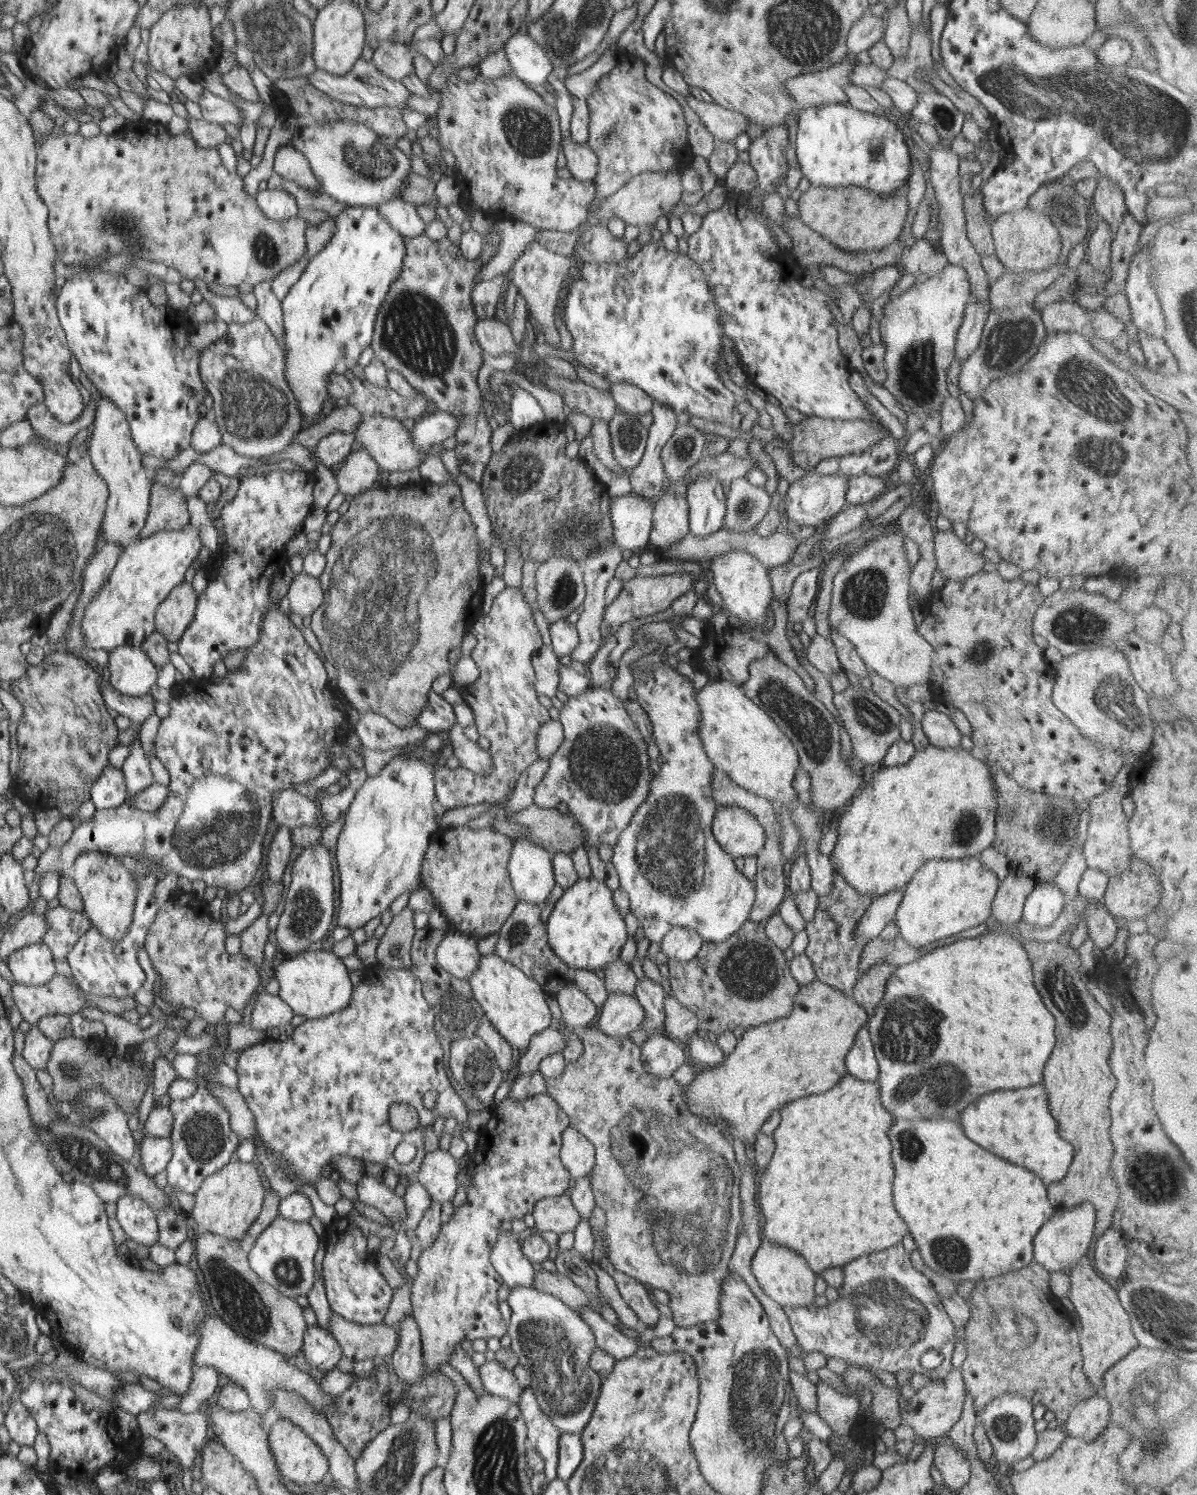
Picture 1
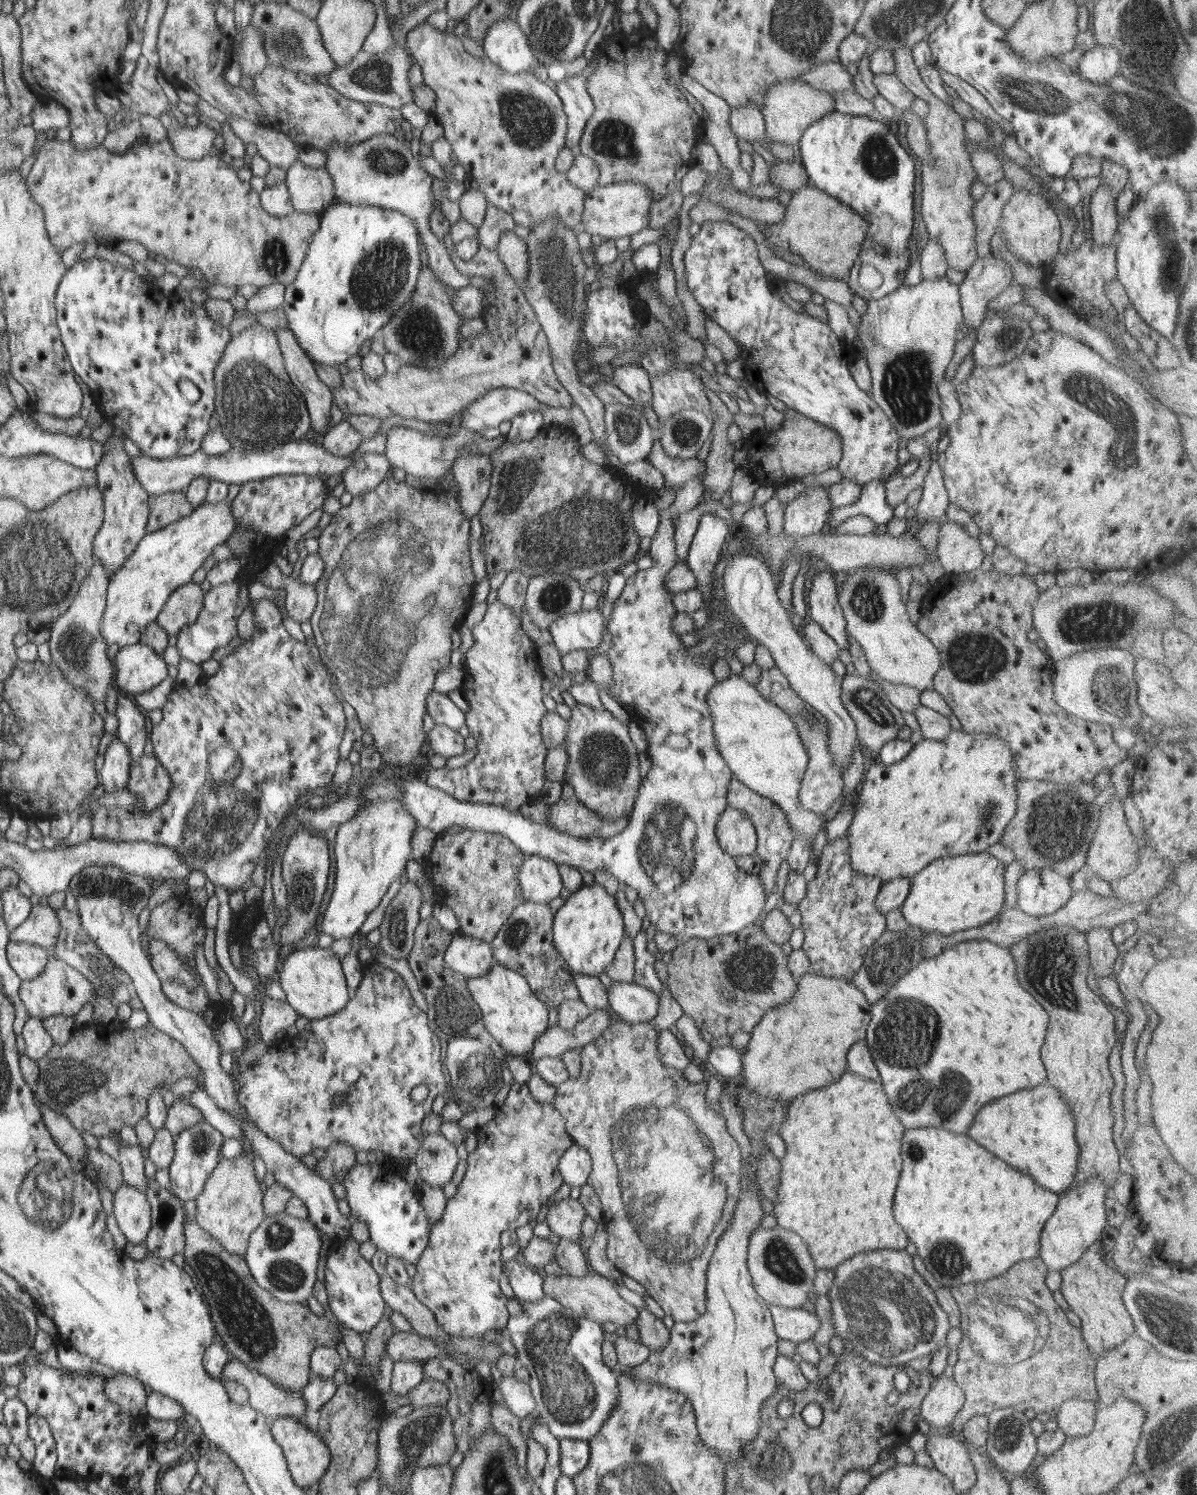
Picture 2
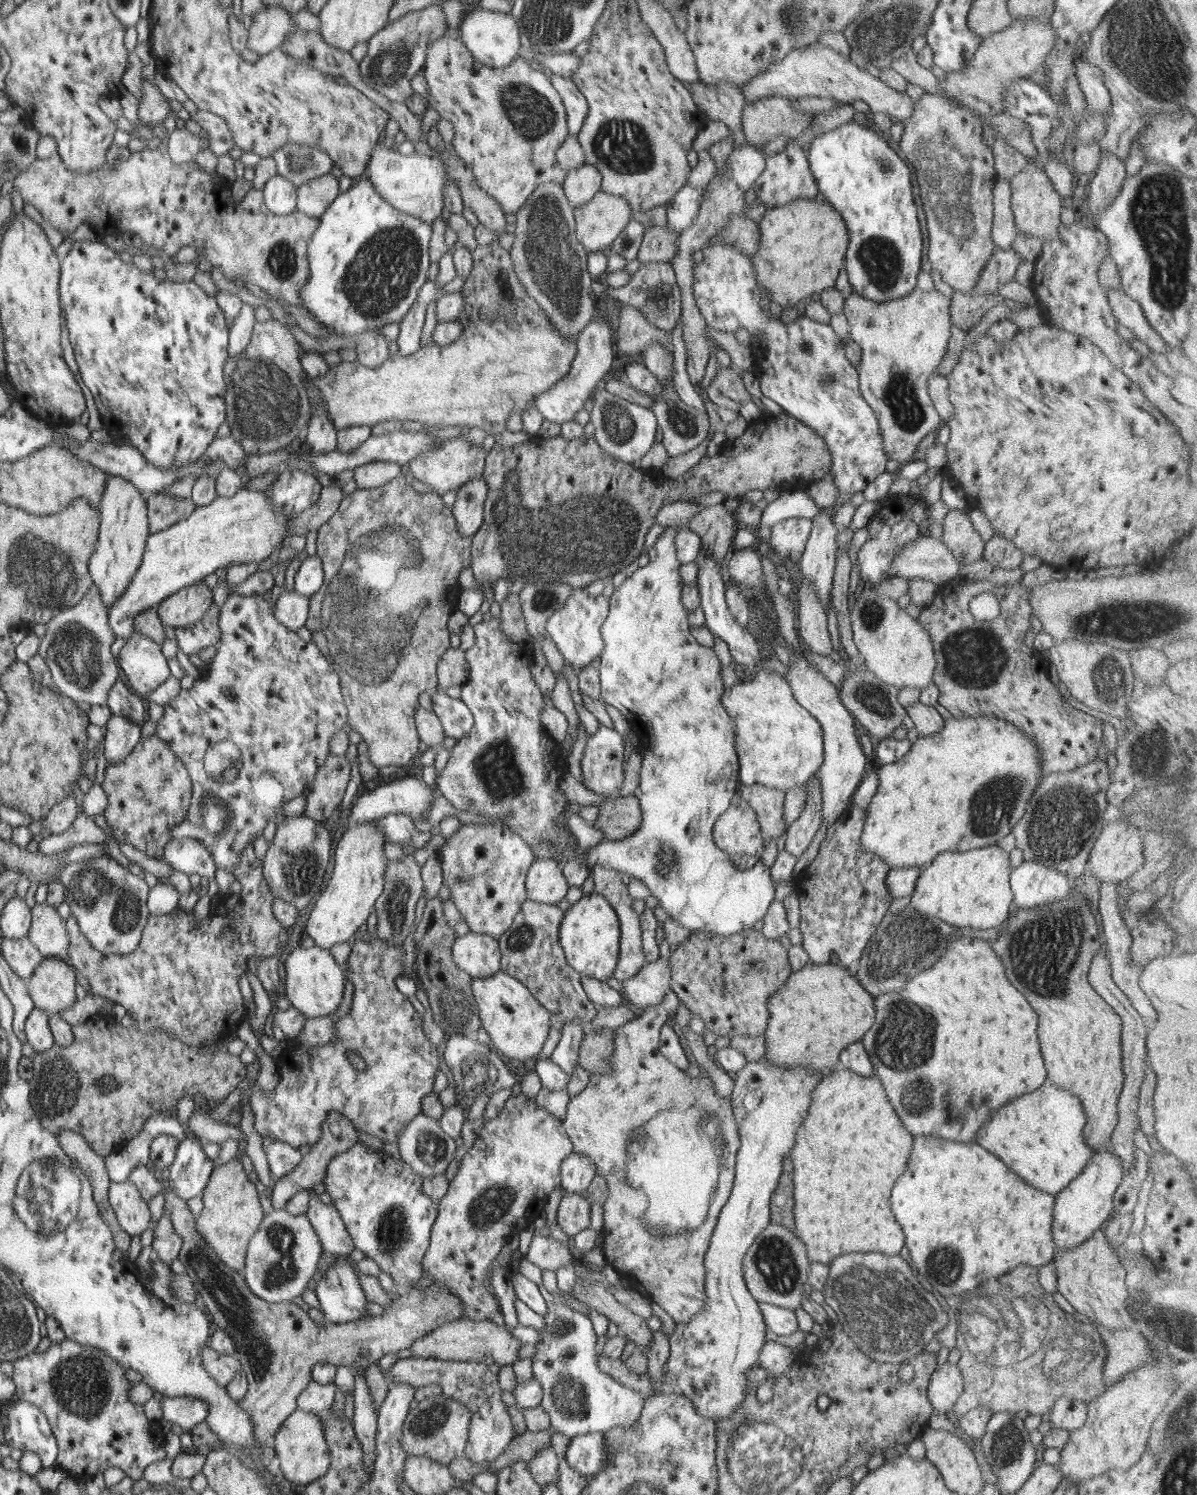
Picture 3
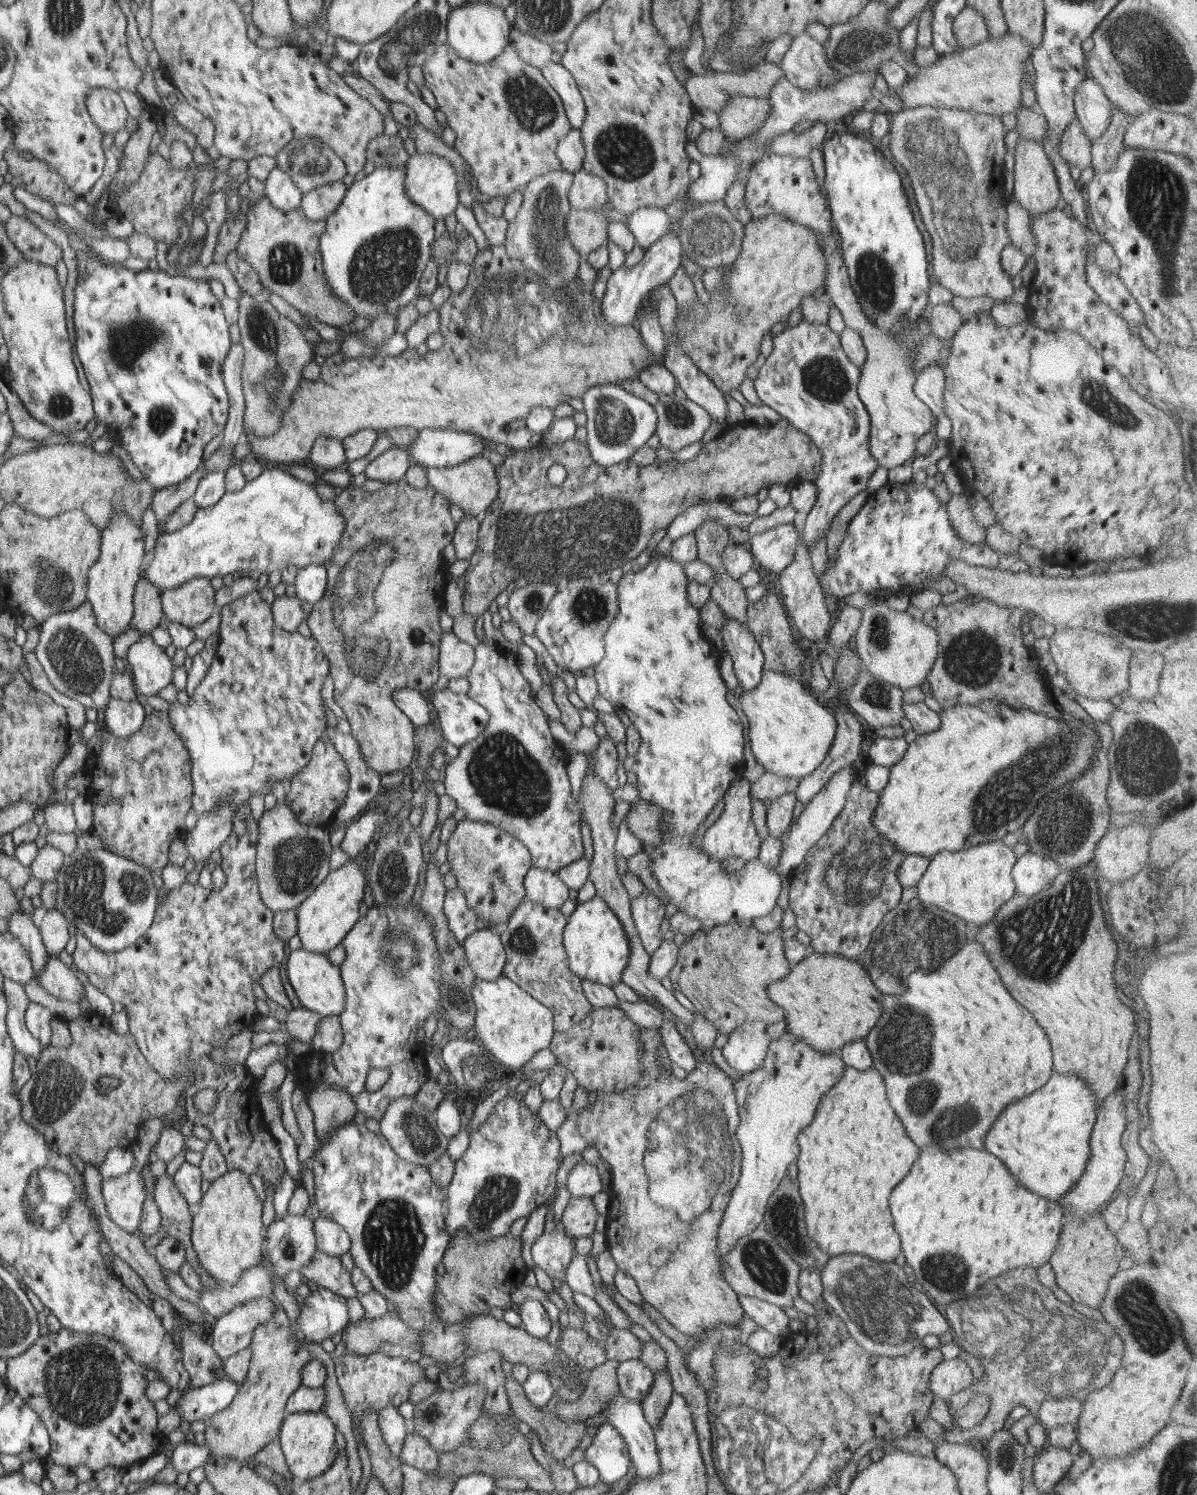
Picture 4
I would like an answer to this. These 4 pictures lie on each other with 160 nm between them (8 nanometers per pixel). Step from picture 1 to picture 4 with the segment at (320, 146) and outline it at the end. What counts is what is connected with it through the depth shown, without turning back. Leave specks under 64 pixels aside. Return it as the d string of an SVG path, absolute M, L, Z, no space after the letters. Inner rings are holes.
M435 152L409 155L404 165L403 188L409 200L435 220L454 212L457 206L457 175L453 164Z

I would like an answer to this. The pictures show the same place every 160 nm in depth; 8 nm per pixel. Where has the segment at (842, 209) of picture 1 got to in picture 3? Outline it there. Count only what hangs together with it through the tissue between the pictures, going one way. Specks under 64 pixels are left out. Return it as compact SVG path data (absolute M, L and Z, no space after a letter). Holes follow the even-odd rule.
M796 198L790 200L787 204L779 205L776 207L771 207L766 209L763 213L761 219L758 223L759 229L759 249L755 251L755 254L751 255L750 259L752 260L753 272L758 282L759 286L765 286L767 290L767 294L769 294L768 298L775 302L777 305L781 307L781 310L794 306L799 300L808 300L808 298L813 294L819 294L823 291L824 288L829 288L829 286L834 286L835 278L837 278L837 274L839 274L839 267L841 266L841 262L844 261L844 254L848 245L848 232L845 228L844 220L839 216L839 213L829 204L823 202L817 202L817 200L813 199L804 199L804 198Z

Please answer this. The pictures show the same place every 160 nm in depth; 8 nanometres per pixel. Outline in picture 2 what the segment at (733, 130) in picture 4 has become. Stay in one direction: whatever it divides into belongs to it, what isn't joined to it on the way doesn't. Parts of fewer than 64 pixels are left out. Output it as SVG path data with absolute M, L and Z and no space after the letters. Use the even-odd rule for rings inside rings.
M791 78L775 82L763 96L762 109L758 116L764 120L764 133L773 142L784 142L796 146L798 138L810 122L825 116L834 110L834 96L827 92L814 89L801 79Z

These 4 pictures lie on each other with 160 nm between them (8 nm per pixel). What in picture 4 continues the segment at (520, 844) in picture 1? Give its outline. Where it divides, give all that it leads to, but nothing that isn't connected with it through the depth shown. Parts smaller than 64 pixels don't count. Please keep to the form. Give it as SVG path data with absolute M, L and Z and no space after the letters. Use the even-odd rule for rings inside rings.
M530 866L525 873L522 885L525 899L543 906L558 910L567 900L568 888L559 880L556 872Z

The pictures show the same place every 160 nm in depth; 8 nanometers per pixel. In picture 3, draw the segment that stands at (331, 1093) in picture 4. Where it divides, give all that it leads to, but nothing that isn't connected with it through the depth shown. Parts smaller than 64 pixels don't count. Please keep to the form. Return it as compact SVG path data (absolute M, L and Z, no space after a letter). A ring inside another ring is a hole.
M329 1110L329 1115L322 1123L320 1139L301 1157L297 1166L280 1179L275 1179L271 1188L271 1204L274 1209L281 1209L286 1202L301 1190L311 1190L313 1184L322 1182L326 1173L327 1163L337 1154L349 1150L357 1141L357 1134L351 1123L336 1111Z

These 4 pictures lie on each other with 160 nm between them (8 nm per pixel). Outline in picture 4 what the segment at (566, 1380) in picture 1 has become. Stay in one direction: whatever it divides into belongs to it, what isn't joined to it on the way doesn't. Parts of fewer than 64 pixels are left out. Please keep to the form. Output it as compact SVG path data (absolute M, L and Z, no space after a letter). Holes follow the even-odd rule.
M620 1393L615 1394L607 1408L599 1412L595 1422L606 1422L617 1430L625 1441L636 1475L649 1479L659 1472L659 1459L651 1426L645 1420L640 1404Z

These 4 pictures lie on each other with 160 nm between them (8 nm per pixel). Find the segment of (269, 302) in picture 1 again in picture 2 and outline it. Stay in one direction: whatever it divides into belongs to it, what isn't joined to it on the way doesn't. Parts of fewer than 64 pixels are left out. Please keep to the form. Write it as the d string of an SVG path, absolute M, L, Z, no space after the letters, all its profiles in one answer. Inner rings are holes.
M274 330L277 333L277 341L280 342L280 352L283 354L284 368L288 372L288 377L291 378L291 382L299 389L300 393L304 397L304 403L307 405L308 416L311 418L310 428L314 432L314 436L322 436L320 441L323 440L323 436L329 432L331 428L329 424L329 408L331 408L331 400L333 400L332 392L330 388L321 382L321 380L316 376L314 368L310 359L305 355L303 349L297 345L297 341L292 336L289 330Z

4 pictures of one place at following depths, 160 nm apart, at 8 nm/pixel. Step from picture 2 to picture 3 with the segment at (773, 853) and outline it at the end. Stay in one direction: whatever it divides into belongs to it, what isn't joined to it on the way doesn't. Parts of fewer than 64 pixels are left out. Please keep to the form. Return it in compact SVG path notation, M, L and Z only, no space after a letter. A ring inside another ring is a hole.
M738 783L735 793L741 796L741 799L755 812L763 846L771 841L776 842L786 830L782 810L783 790Z

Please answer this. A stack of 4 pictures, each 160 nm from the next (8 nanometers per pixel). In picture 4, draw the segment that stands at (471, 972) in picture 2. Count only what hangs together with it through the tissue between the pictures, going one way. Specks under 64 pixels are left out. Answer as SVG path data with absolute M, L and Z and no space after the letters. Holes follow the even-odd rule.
M495 929L473 931L463 941L462 949L466 963L475 978L492 981L502 976L506 956L500 943L499 931Z

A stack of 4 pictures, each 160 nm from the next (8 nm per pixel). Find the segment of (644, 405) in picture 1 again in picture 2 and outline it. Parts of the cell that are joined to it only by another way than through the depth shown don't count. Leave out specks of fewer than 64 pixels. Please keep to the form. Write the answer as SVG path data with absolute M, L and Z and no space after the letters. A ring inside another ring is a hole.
M625 365L613 369L612 378L612 385L633 399L637 405L652 398L649 376L636 365Z

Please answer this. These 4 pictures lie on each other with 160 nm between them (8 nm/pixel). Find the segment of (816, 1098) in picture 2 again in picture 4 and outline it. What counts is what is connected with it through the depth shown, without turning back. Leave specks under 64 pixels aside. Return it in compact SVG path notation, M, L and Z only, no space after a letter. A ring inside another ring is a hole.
M845 1067L837 1082L819 1099L814 1117L797 1133L796 1141L796 1183L803 1200L807 1236L819 1246L819 1250L829 1254L829 1258L839 1254L865 1254L873 1260L893 1262L893 1258L899 1256L899 1236L891 1224L887 1198L891 1188L915 1162L919 1148L907 1138L897 1115L889 1106L881 1075L873 1068L855 1070Z

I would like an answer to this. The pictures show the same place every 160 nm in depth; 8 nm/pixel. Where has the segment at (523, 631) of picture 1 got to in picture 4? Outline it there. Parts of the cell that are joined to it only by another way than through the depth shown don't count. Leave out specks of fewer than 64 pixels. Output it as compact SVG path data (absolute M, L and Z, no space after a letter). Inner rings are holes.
M482 639L474 647L473 664L466 678L469 682L466 695L487 711L488 719L485 728L473 740L458 747L457 756L447 760L441 781L445 795L455 801L457 809L465 812L465 819L494 825L519 840L530 856L531 866L557 872L566 864L583 857L580 811L571 796L564 770L569 754L551 737L544 711L536 705L531 688L519 673L513 658L501 654Z

